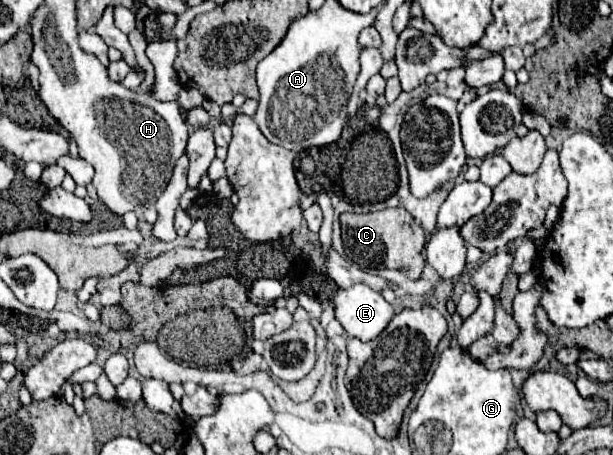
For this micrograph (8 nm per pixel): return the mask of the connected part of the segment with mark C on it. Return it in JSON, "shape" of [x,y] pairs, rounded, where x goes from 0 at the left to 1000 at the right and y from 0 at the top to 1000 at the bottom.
{"shape":[[[628,457],[602,470],[556,470],[556,523],[563,541],[563,563],[592,589],[644,589],[664,611],[680,615],[693,585],[690,541],[693,510],[674,484],[661,457]]]}

